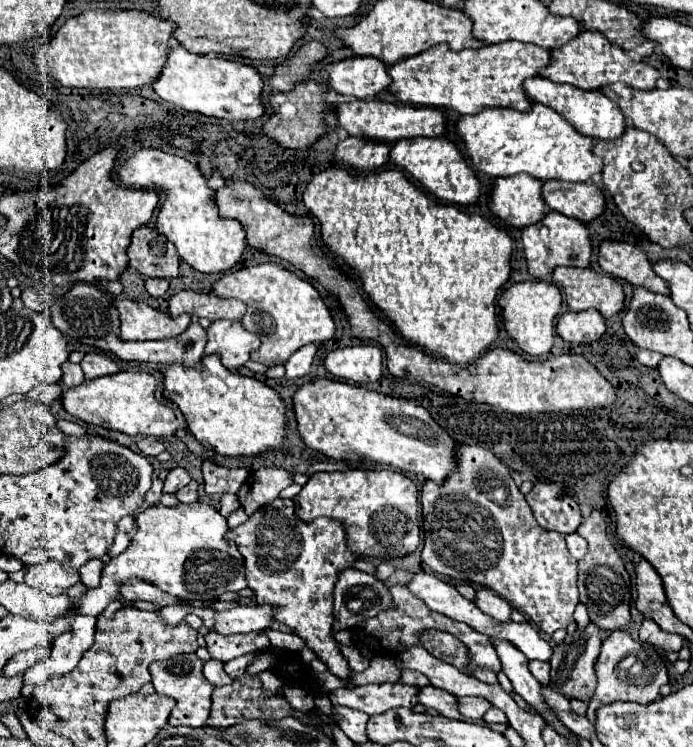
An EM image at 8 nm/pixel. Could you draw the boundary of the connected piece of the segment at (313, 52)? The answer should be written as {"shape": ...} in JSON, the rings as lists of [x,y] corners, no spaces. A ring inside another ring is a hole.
{"shape":[[[318,41],[304,43],[304,47],[300,47],[294,53],[294,57],[286,59],[280,65],[274,65],[274,73],[268,77],[270,87],[274,91],[290,91],[294,87],[294,83],[308,77],[310,65],[324,57],[326,57],[326,47],[322,43],[318,43]]]}

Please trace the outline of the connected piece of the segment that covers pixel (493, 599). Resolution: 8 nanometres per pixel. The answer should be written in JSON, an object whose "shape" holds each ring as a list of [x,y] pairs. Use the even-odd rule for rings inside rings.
{"shape":[[[488,589],[476,591],[476,605],[482,613],[486,613],[488,617],[492,617],[498,623],[508,623],[510,613],[512,613],[512,607],[496,593],[490,593]]]}

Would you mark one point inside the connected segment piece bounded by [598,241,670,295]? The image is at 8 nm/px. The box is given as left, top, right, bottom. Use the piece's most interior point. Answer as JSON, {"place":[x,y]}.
{"place":[621,259]}

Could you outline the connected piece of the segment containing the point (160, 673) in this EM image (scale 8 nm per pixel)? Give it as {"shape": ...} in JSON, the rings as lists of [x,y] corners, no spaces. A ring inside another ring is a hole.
{"shape":[[[196,653],[178,655],[178,657],[150,665],[150,675],[152,675],[152,683],[156,687],[156,693],[176,699],[176,707],[172,709],[170,719],[168,719],[168,723],[174,725],[174,727],[176,725],[204,727],[208,717],[210,717],[210,695],[212,695],[214,687],[202,675],[202,665],[204,663],[196,657]]]}

